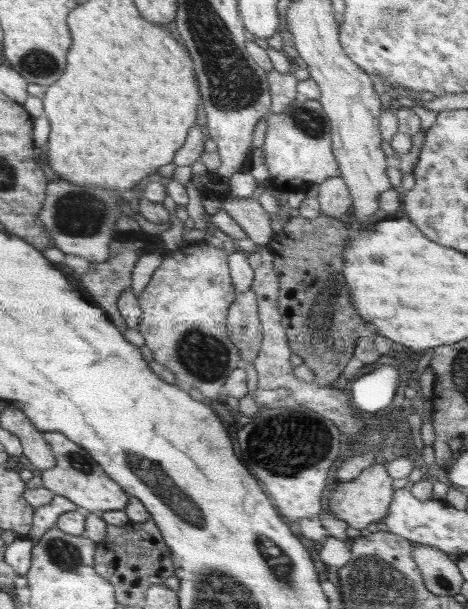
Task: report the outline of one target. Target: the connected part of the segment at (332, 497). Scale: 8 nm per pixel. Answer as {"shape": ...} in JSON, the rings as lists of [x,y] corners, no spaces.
{"shape":[[[374,463],[352,481],[339,482],[334,489],[329,490],[323,500],[323,506],[337,515],[337,519],[345,521],[352,533],[357,533],[370,523],[376,523],[388,515],[395,492],[392,488],[392,481],[393,478],[386,470],[386,464]]]}

